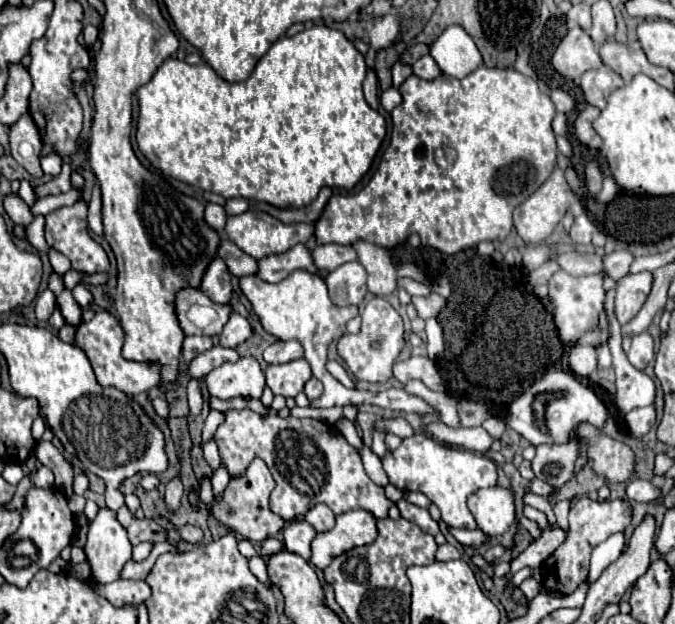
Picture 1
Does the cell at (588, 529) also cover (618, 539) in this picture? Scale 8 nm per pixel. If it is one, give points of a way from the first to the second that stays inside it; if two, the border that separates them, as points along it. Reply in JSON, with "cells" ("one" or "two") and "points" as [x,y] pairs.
{"cells":"two","points":[[586,582],[590,571],[591,555],[595,547],[606,541],[611,535],[623,532]]}

